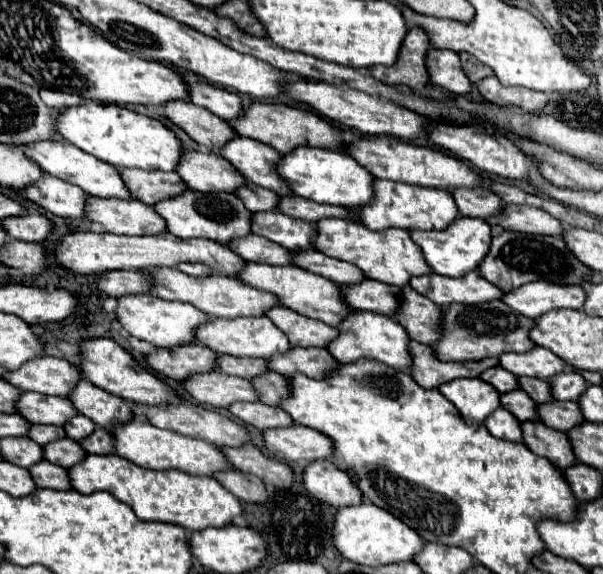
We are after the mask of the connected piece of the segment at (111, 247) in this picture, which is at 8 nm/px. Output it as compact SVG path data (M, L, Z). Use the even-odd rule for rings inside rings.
M77 231L65 235L63 241L57 245L57 263L83 275L107 273L113 269L137 271L151 267L177 267L179 263L203 263L213 271L223 273L225 277L239 277L241 269L247 265L247 261L241 255L233 253L233 249L221 245L219 241L209 241L209 239L185 241L169 233L157 233L149 237L125 237L125 235L91 233L91 231Z

